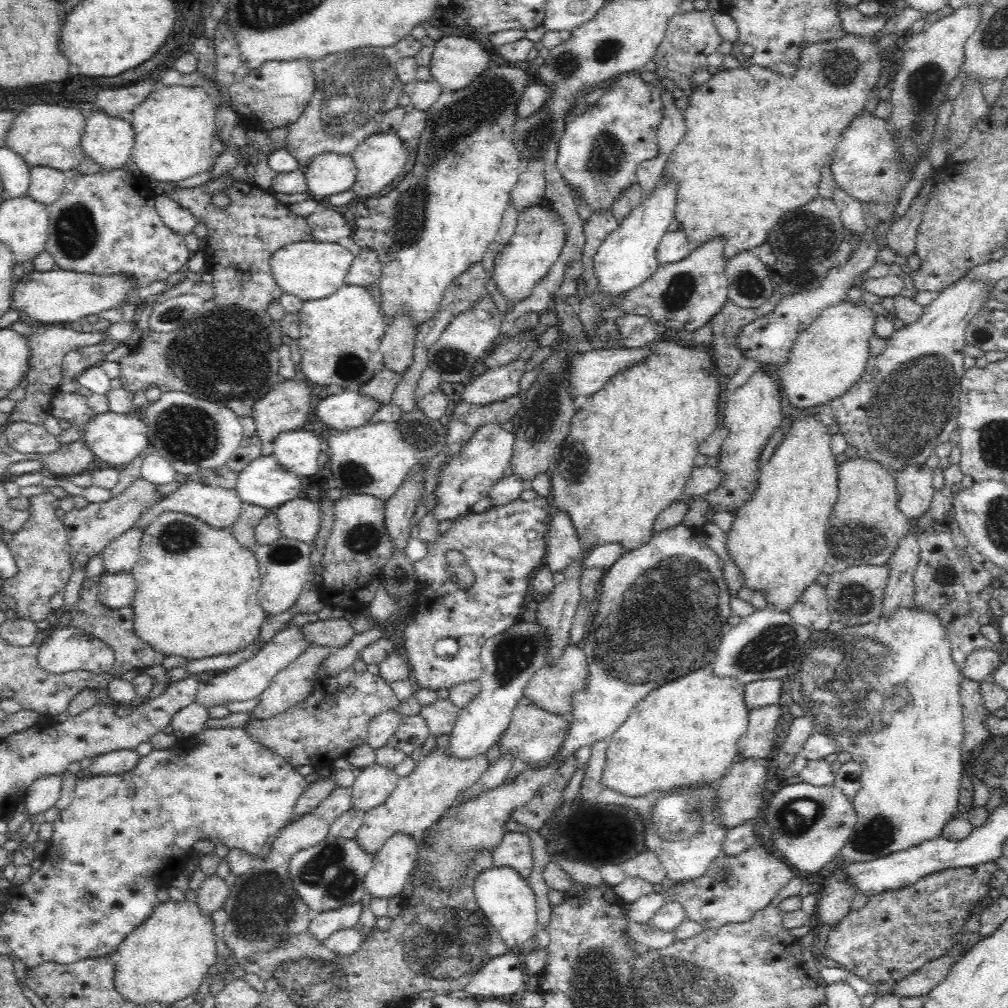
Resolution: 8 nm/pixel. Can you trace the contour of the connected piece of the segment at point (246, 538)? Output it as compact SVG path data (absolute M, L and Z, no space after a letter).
M243 502L240 516L236 522L230 526L234 538L240 546L248 549L255 548L255 530L260 521L270 513L274 513L276 508L257 507L253 504Z

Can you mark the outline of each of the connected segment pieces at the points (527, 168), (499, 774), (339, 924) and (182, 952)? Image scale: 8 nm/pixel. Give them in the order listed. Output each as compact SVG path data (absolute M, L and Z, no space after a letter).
M532 159L522 167L518 182L510 192L510 202L522 213L528 206L543 202L545 197L545 163Z
M504 754L501 755L494 764L488 766L485 773L471 786L468 787L458 798L455 800L455 804L460 804L462 800L466 798L472 798L472 796L478 796L490 788L500 786L506 782L506 777L511 771L513 765L513 755Z
M358 901L346 904L335 911L316 912L308 927L308 932L316 940L323 942L332 932L353 928L364 911L366 908L361 901Z
M168 898L136 927L117 948L115 987L136 1005L173 1004L194 993L216 962L216 934L210 914L204 914L197 901L175 901Z

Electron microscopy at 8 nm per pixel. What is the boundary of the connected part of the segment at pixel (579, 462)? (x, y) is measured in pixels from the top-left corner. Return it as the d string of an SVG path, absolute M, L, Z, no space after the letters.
M655 323L654 327L660 333L660 338L649 341L644 346L647 349L651 349L650 358L616 374L598 392L594 392L590 400L574 412L574 416L570 418L568 436L560 444L562 447L562 460L556 464L556 468L550 467L547 470L552 474L550 477L551 486L554 486L554 492L556 492L554 509L559 508L569 514L569 518L572 519L572 524L577 530L581 545L584 547L594 548L596 545L619 543L622 550L628 552L647 544L654 536L652 530L659 514L672 503L678 501L684 494L687 480L695 467L695 458L699 455L700 442L718 429L718 400L722 389L720 389L721 382L719 381L721 374L717 370L717 362L713 358L715 355L714 345L708 345L708 343L694 345L692 341L683 338L685 333L669 330L669 328Z

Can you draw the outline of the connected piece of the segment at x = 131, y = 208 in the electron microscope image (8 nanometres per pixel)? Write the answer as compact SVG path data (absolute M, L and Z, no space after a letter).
M126 165L94 174L69 173L62 191L60 199L47 206L49 239L45 251L54 257L58 268L92 275L129 275L137 290L164 280L187 266L191 257L184 241L185 235L174 232L164 224L155 206L158 199L142 174L134 175Z

